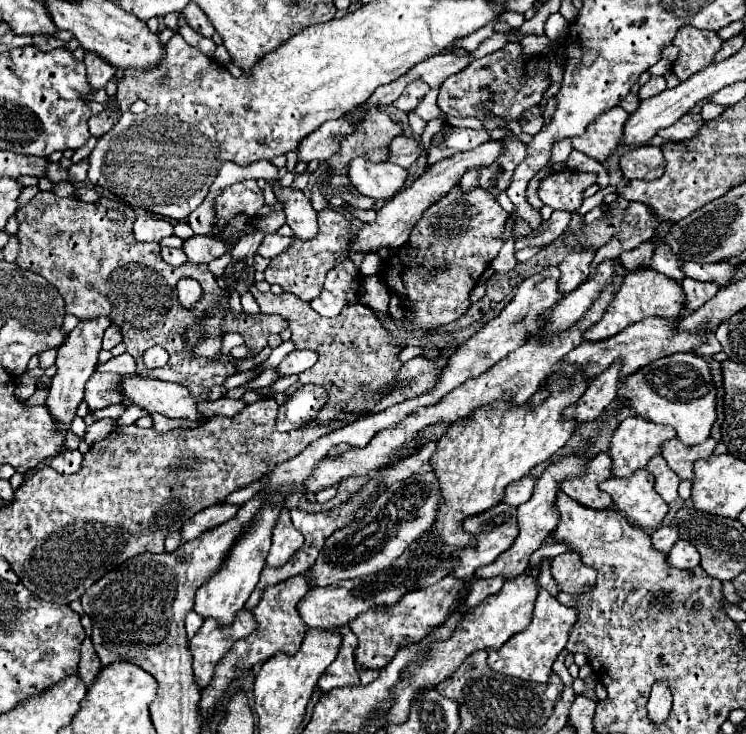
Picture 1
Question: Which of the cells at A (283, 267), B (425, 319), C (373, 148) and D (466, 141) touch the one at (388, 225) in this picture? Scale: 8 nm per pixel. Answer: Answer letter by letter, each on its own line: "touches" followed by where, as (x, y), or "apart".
A: touches (352, 241)
B: touches (420, 217)
C: apart
D: touches (460, 152)

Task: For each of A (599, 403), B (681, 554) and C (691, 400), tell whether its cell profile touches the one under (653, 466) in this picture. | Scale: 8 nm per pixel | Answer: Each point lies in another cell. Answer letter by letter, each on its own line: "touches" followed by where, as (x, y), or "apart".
A: apart
B: apart
C: apart

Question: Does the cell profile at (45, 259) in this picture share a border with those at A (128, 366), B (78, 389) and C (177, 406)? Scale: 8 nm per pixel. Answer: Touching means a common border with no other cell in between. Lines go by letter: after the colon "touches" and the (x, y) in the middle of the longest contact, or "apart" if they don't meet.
A: touches (133, 359)
B: touches (99, 316)
C: touches (168, 381)

